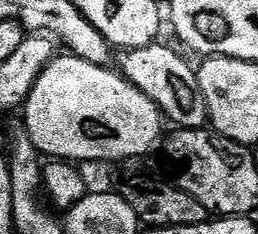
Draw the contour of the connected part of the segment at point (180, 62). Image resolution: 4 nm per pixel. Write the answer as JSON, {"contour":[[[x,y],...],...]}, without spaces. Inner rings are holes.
{"contour":[[[162,43],[128,49],[118,58],[117,69],[126,81],[133,83],[133,87],[140,89],[159,108],[172,126],[201,129],[208,124],[207,104],[205,95],[201,95],[196,66],[191,66],[177,50]]]}

